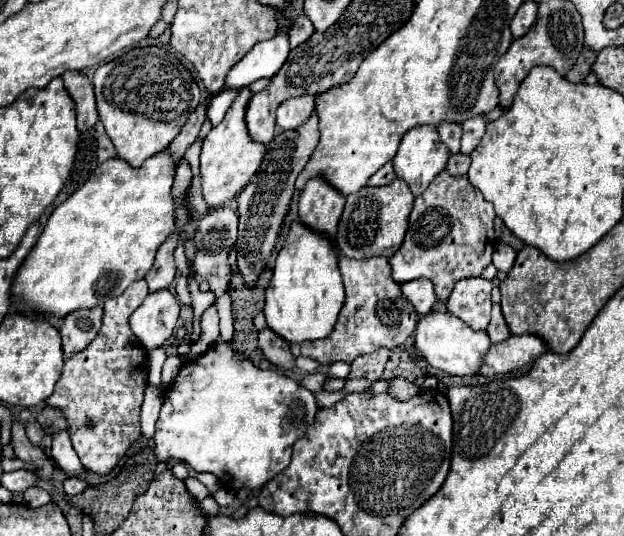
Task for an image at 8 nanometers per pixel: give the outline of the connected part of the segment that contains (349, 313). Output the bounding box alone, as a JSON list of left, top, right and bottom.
[302,257,418,365]

